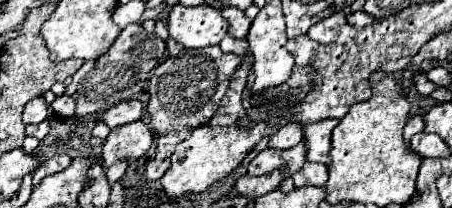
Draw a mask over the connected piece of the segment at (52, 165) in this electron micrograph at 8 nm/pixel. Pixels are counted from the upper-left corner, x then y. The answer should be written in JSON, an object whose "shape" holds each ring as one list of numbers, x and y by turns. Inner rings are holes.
{"shape":[[65,154,55,156,55,158,43,162,43,164,39,166,39,170,35,170,35,174,33,174,33,186,39,186,41,180,43,180,45,176,49,176,49,174,57,174,57,172,65,170,69,164,71,164,71,158,65,156]]}

